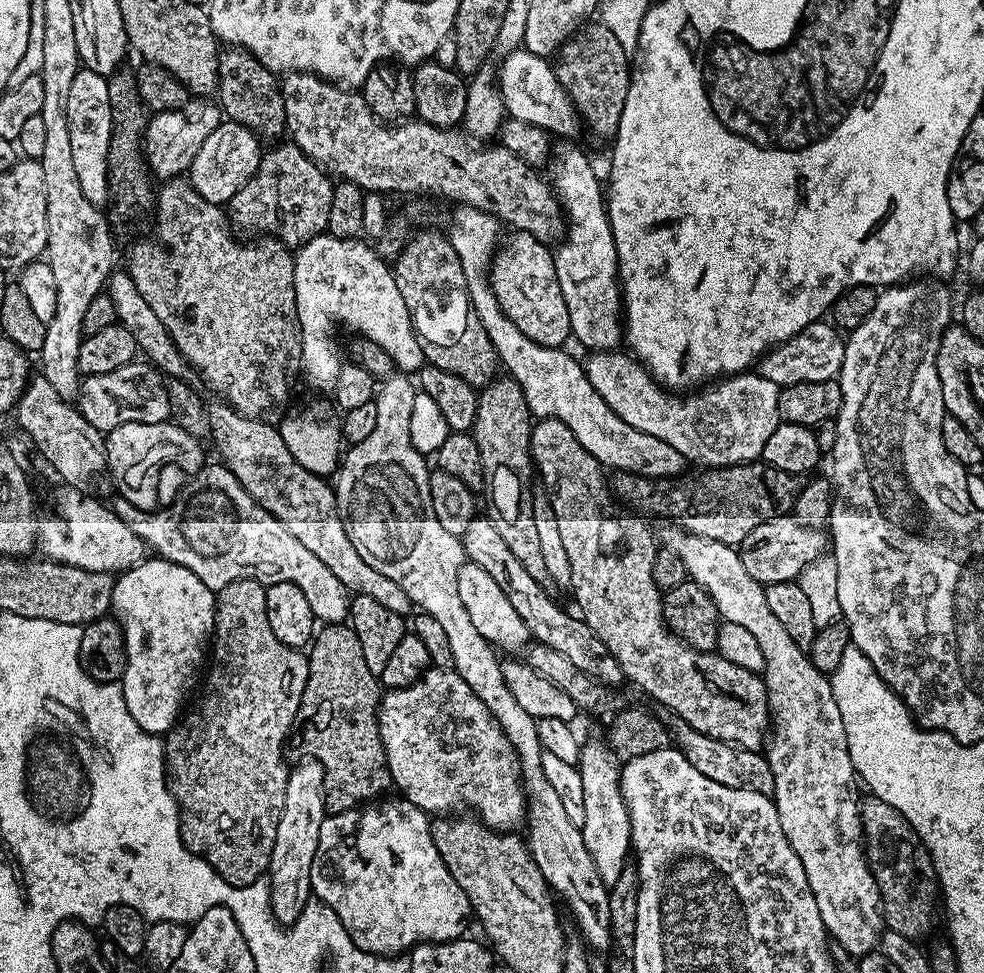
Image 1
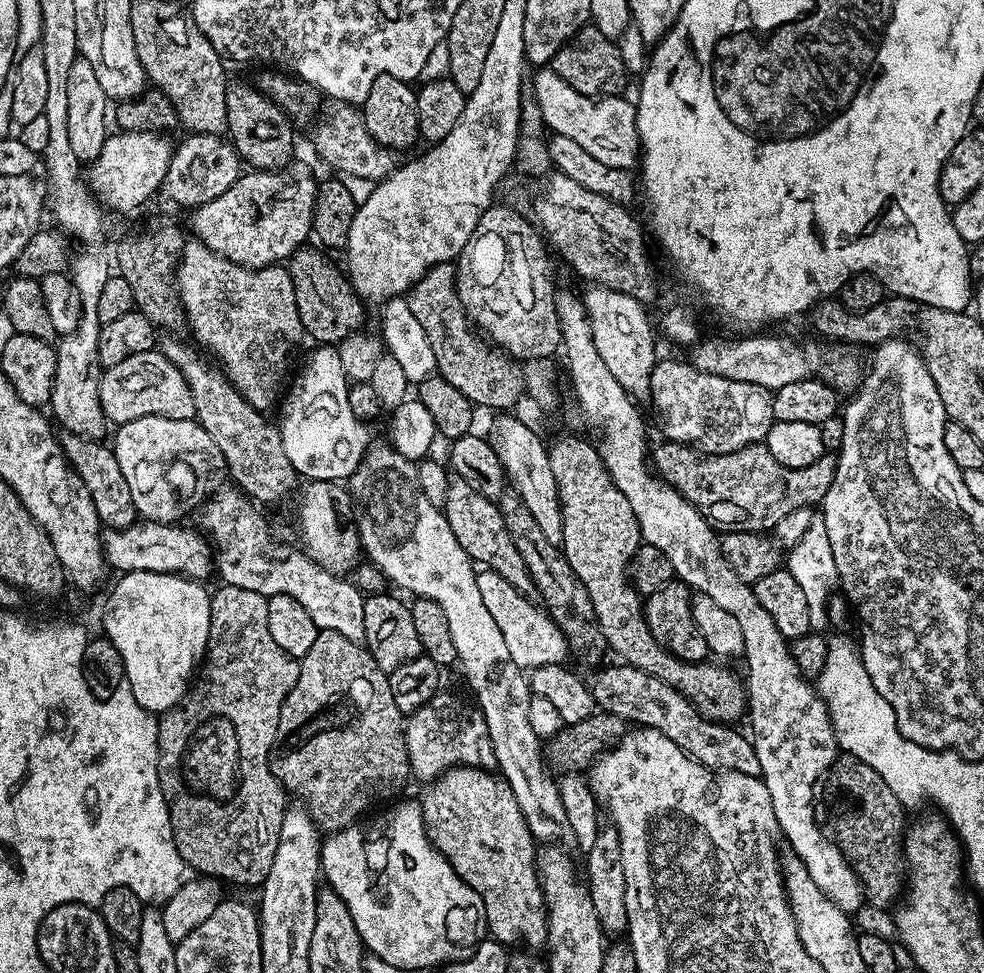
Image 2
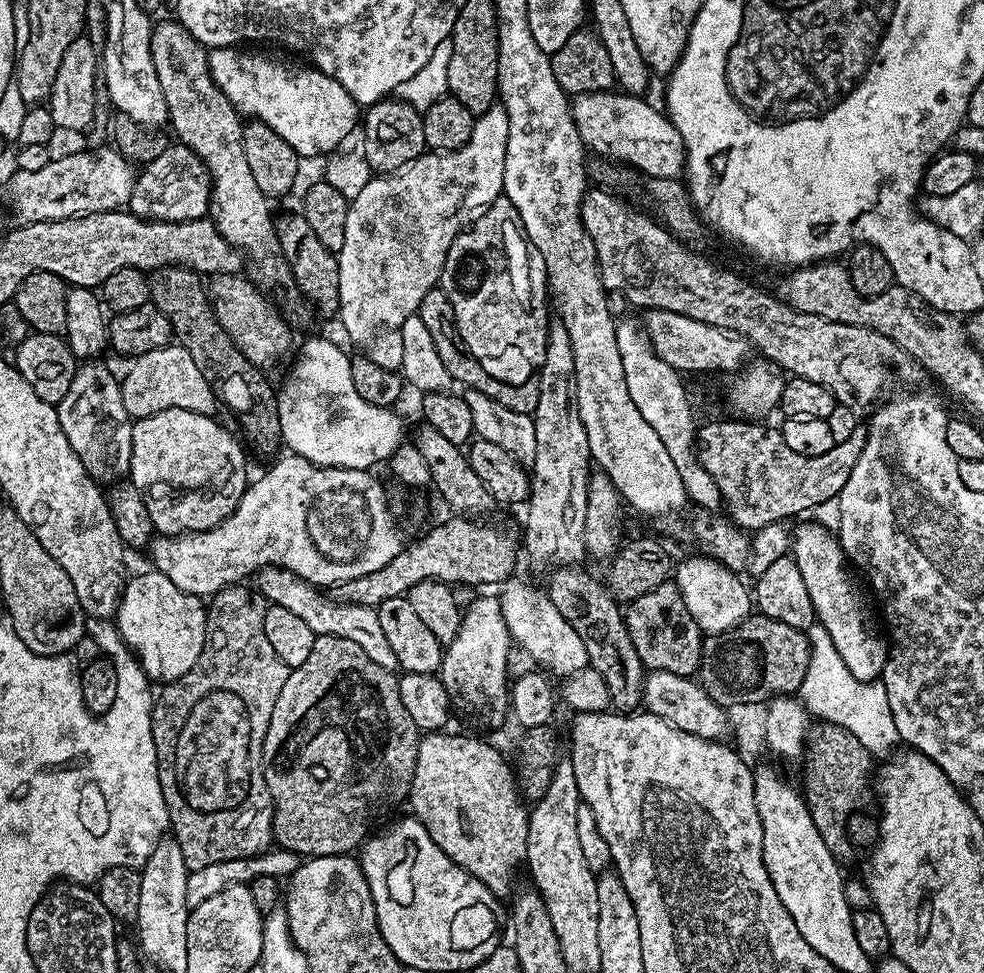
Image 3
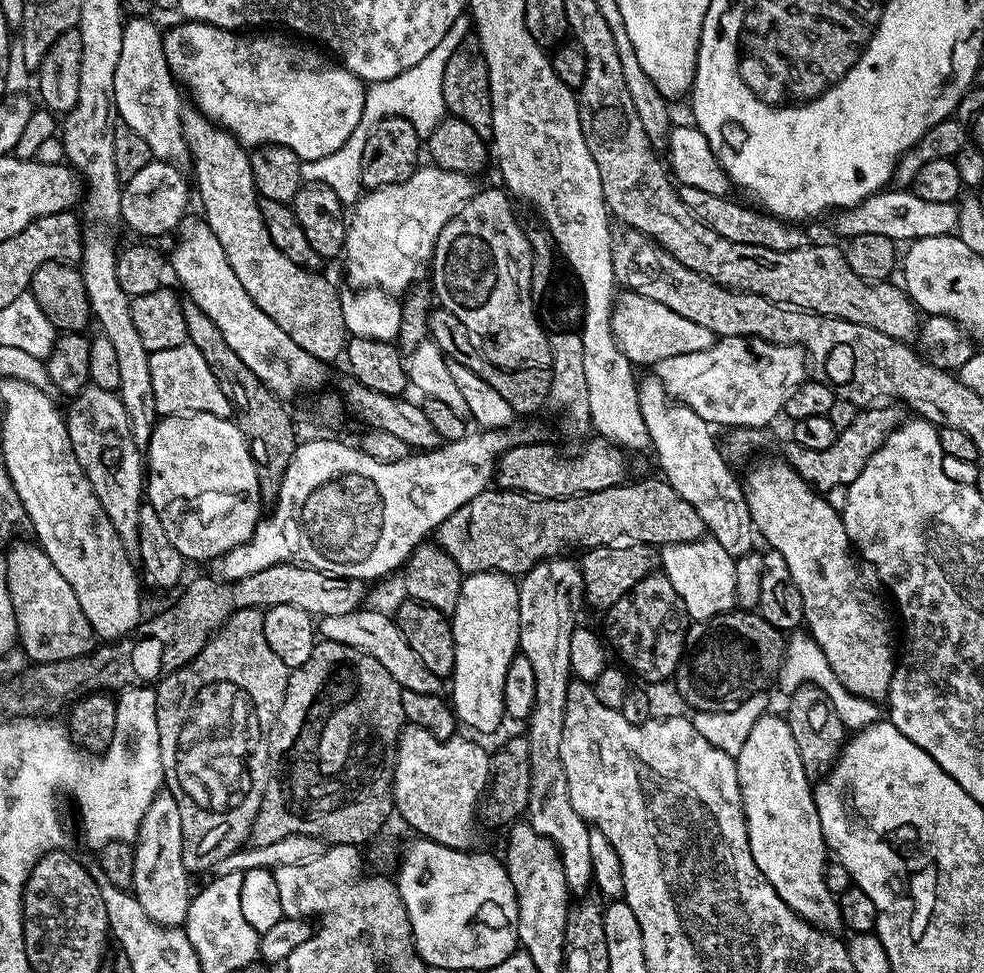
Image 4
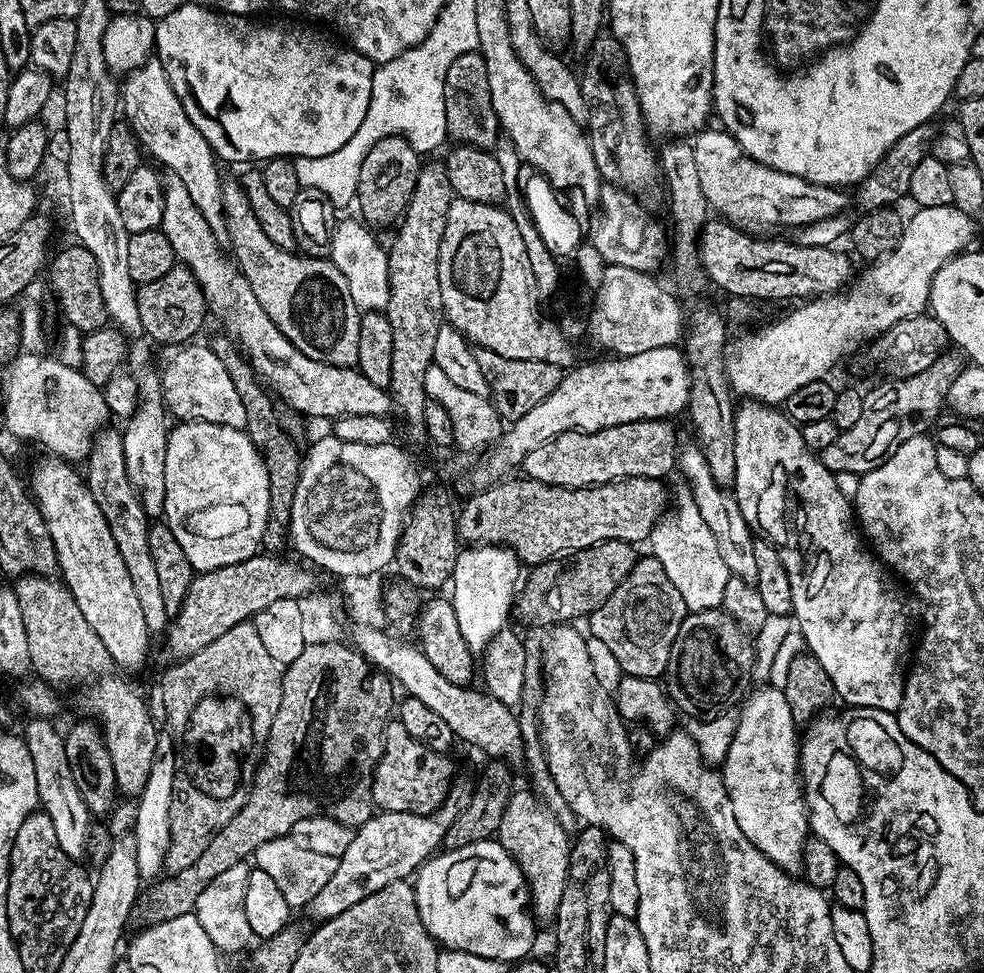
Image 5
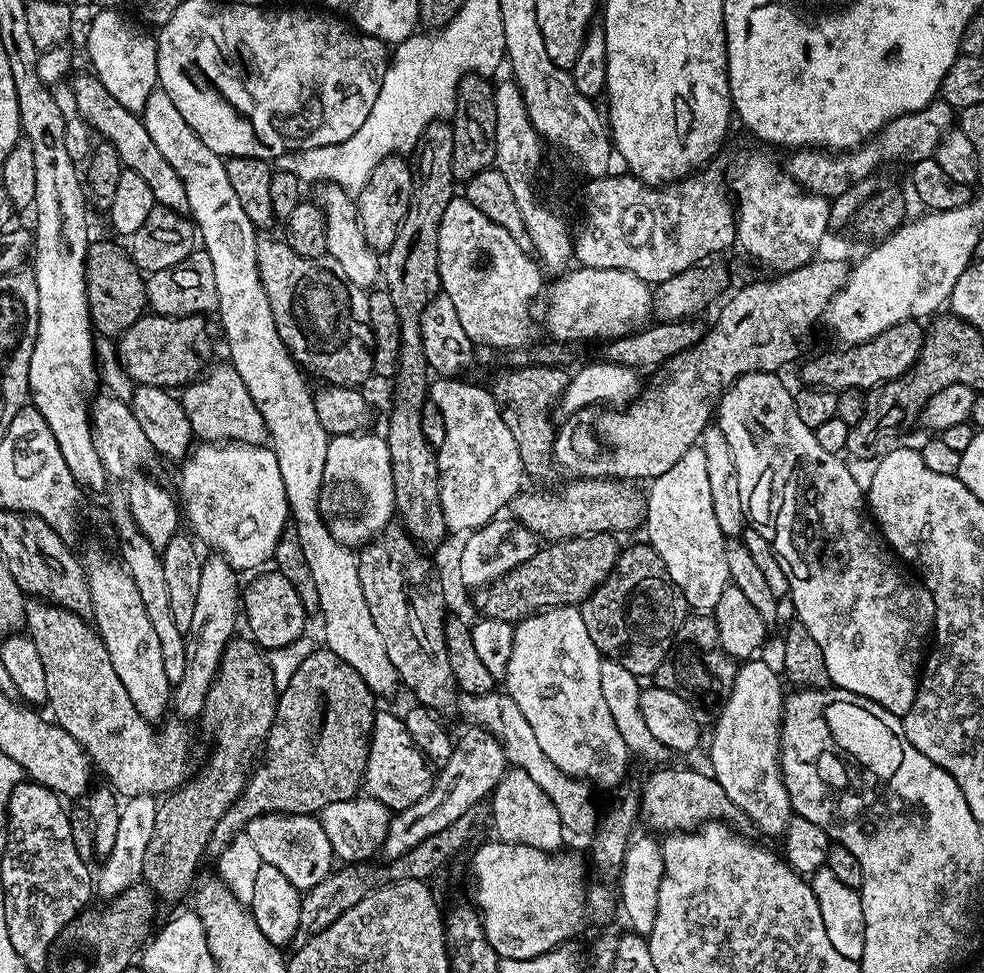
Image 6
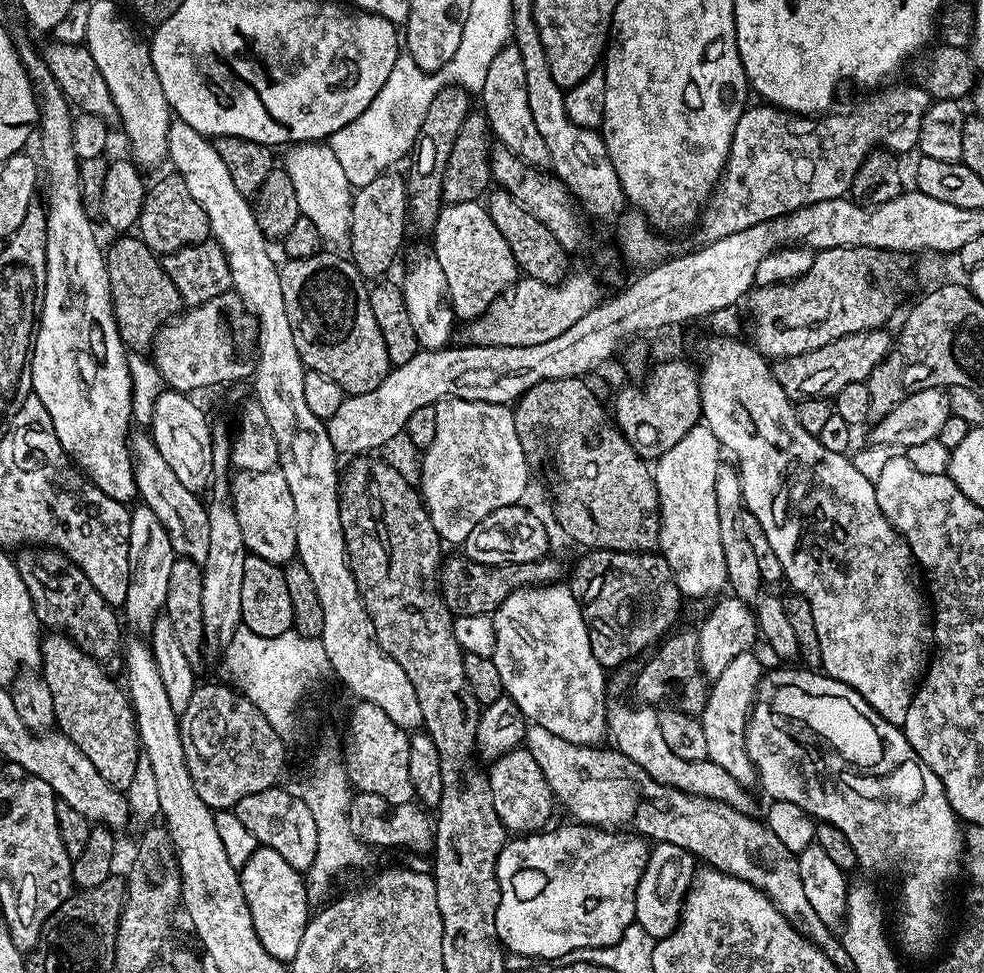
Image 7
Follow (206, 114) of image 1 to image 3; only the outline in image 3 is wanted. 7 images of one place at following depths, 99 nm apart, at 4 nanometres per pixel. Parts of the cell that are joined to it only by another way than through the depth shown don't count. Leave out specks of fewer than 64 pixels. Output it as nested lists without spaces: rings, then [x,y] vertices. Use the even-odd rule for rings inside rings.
[[[107,146],[101,152],[72,152],[69,156],[58,155],[52,158],[42,170],[13,171],[9,182],[8,196],[12,199],[12,212],[16,215],[15,223],[37,224],[47,220],[65,220],[71,216],[89,216],[95,212],[114,212],[127,205],[130,194],[136,185],[137,169],[131,160],[117,152],[115,147]]]

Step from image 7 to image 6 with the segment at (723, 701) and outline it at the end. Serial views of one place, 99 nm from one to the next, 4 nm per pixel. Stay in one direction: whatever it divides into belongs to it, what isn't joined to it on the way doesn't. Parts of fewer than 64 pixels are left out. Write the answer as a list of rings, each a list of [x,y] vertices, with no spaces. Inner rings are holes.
[[[759,658],[745,660],[737,667],[734,678],[734,690],[730,690],[730,698],[726,706],[722,706],[722,714],[716,717],[712,732],[712,749],[708,756],[712,759],[711,775],[715,776],[722,790],[726,790],[726,798],[734,802],[737,813],[748,815],[748,820],[764,836],[783,837],[786,826],[794,815],[790,794],[786,794],[784,776],[780,773],[780,720],[784,717],[784,701],[786,692],[780,689],[781,673],[770,670],[766,662]]]

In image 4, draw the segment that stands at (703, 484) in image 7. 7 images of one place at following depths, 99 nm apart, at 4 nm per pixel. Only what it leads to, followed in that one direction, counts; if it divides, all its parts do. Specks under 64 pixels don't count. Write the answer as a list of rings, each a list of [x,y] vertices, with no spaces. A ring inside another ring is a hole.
[[[711,538],[663,545],[660,552],[663,575],[670,578],[670,586],[678,590],[678,598],[686,606],[693,621],[709,620],[733,611],[737,607],[734,588],[735,559]]]

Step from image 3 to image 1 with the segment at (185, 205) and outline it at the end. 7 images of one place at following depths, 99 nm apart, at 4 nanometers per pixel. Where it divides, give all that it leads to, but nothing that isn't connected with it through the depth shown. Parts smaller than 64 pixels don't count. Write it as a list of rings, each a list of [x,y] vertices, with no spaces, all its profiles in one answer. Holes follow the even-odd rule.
[[[225,119],[214,130],[214,134],[210,134],[206,142],[202,142],[198,154],[194,154],[194,162],[188,167],[186,179],[194,186],[194,190],[198,190],[198,194],[202,194],[202,198],[206,198],[206,202],[224,206],[234,198],[234,194],[238,194],[238,190],[242,190],[242,186],[246,186],[246,182],[250,182],[261,159],[260,137],[246,126]]]

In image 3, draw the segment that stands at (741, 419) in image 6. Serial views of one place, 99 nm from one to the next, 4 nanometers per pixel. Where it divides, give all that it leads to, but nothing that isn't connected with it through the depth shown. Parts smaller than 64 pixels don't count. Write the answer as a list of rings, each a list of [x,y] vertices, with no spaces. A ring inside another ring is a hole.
[[[808,522],[800,529],[795,529],[790,555],[798,570],[802,570],[810,602],[814,602],[816,619],[826,626],[826,634],[830,634],[830,642],[834,642],[834,650],[838,650],[846,670],[850,670],[850,674],[859,680],[879,681],[884,675],[888,644],[876,637],[876,624],[872,621],[868,600],[863,590],[852,581],[848,573],[849,565],[839,543],[826,530]]]

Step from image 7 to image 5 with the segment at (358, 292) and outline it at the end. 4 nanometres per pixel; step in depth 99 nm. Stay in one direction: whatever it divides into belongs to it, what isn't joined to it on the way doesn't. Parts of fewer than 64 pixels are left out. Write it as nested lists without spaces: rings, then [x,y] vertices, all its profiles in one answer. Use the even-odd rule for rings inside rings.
[[[243,183],[224,184],[224,210],[228,226],[227,239],[232,240],[230,250],[234,255],[234,264],[240,275],[246,278],[250,290],[254,290],[254,298],[258,298],[262,310],[266,310],[274,326],[278,326],[278,330],[286,334],[286,338],[290,338],[290,342],[298,350],[302,350],[306,358],[314,358],[314,362],[326,362],[330,366],[356,368],[362,313],[357,308],[354,298],[350,298],[350,286],[346,286],[342,270],[338,270],[338,266],[334,266],[331,259],[287,252],[274,246],[274,242],[266,238],[262,226],[258,226],[254,210],[250,210]]]

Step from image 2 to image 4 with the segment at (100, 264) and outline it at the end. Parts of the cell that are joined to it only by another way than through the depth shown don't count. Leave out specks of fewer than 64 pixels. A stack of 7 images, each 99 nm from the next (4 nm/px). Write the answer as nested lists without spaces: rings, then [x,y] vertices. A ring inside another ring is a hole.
[[[85,386],[71,397],[72,405],[66,408],[70,446],[74,446],[74,458],[78,458],[78,466],[86,474],[98,502],[102,502],[102,510],[106,510],[106,518],[110,518],[110,526],[122,538],[122,546],[126,554],[136,558],[140,554],[138,542],[138,514],[140,505],[146,496],[146,464],[142,459],[142,449],[136,445],[130,430],[128,415],[119,395],[105,388]]]

